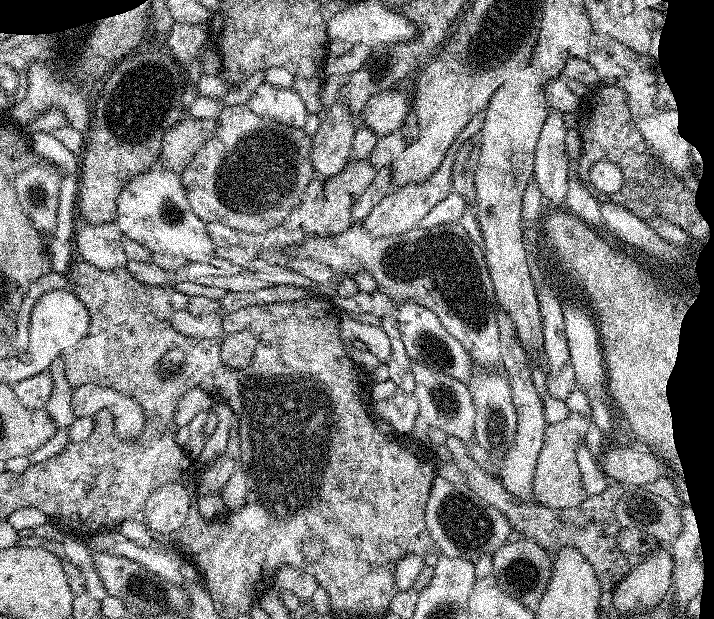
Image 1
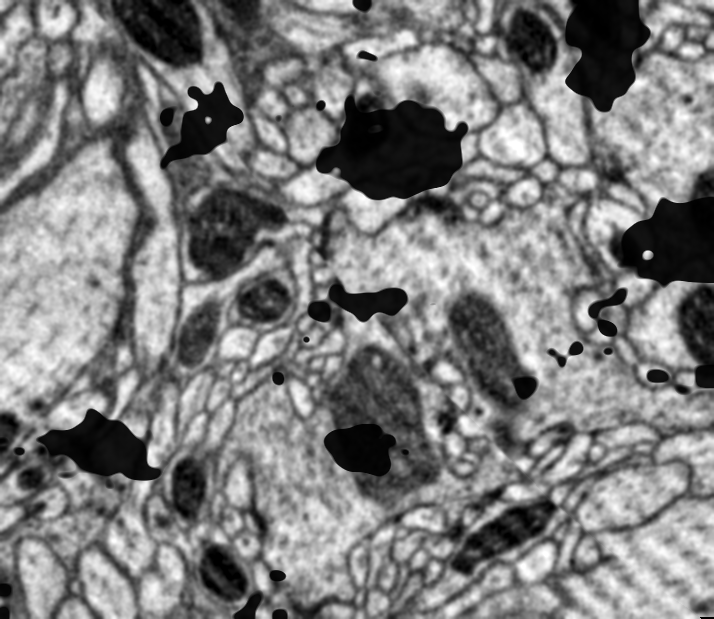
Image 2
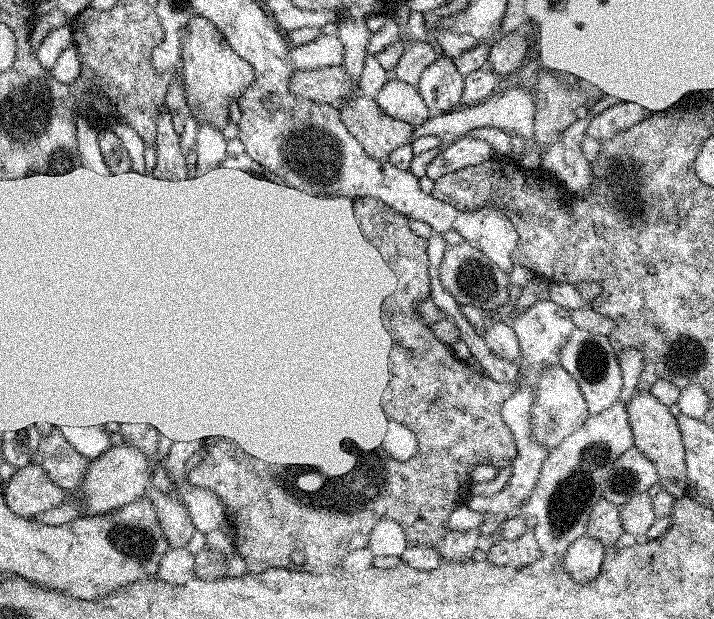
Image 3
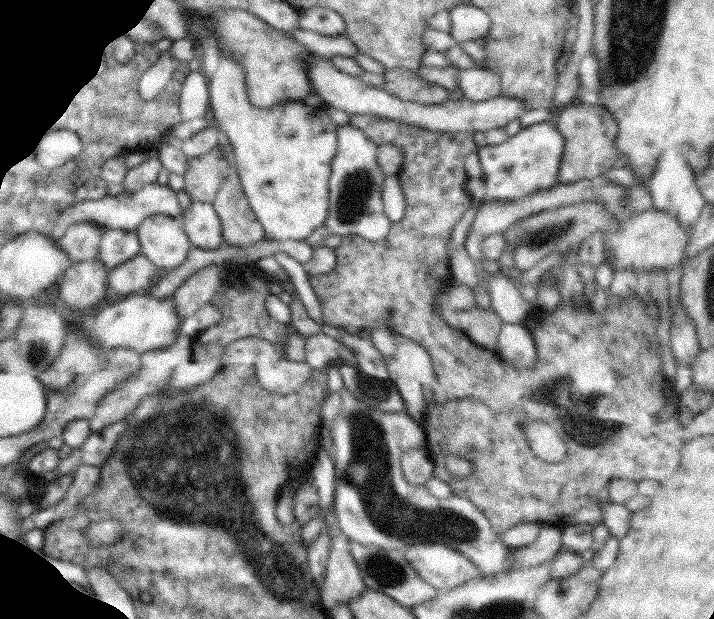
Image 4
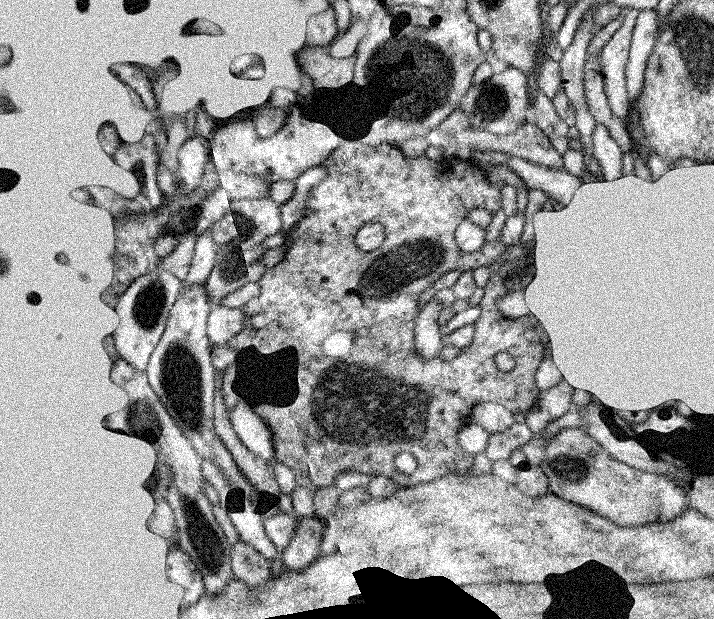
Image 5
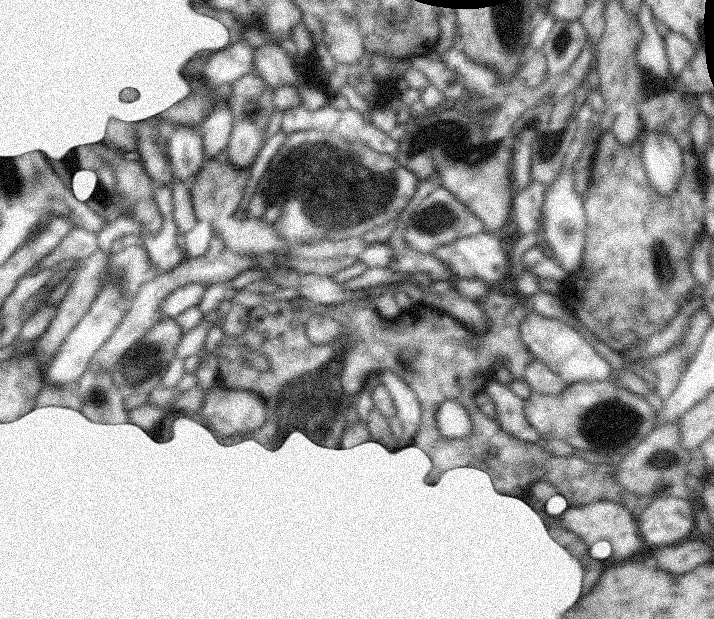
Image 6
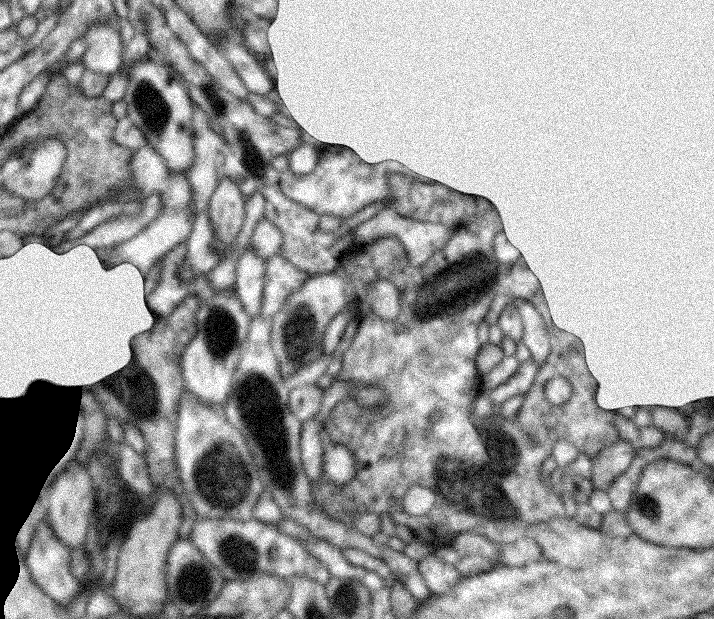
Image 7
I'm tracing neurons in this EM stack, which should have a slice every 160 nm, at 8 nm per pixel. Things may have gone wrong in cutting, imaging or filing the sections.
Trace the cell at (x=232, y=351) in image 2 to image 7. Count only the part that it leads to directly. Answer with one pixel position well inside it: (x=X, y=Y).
(x=297, y=332)

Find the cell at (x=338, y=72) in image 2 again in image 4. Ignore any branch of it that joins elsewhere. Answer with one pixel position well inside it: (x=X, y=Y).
(x=203, y=225)

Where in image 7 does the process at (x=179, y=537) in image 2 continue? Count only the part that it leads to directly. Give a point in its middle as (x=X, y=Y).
(x=194, y=584)

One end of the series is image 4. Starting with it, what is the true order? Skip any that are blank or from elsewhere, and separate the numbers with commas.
4, 3, 5, 7, 6, 1, 2

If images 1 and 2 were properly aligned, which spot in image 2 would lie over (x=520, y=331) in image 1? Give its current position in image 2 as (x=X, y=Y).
(x=154, y=284)

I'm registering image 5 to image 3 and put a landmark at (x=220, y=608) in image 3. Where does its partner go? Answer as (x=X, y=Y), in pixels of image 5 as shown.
(x=485, y=513)

